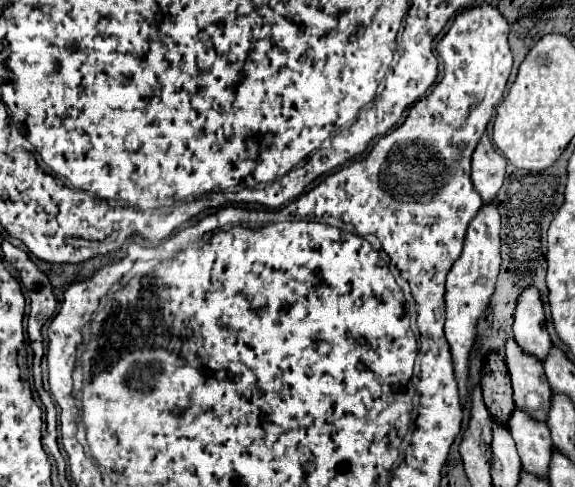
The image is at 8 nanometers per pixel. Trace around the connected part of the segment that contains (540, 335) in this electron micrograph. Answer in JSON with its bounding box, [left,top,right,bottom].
[513,285,551,359]

